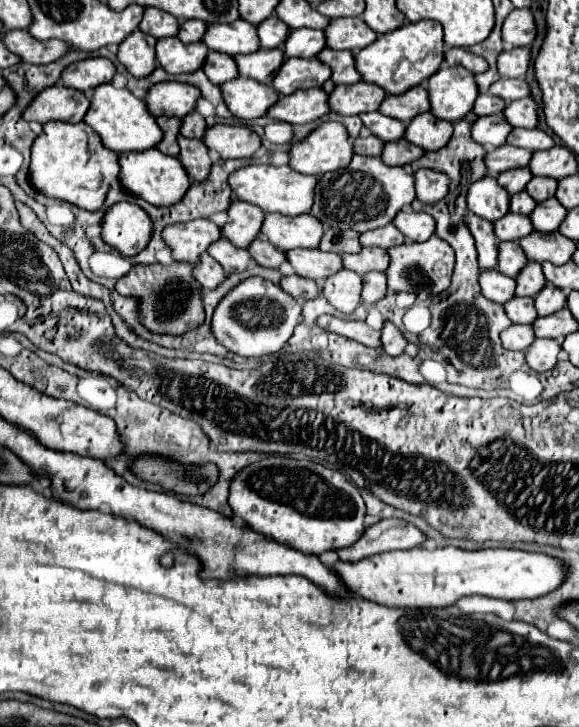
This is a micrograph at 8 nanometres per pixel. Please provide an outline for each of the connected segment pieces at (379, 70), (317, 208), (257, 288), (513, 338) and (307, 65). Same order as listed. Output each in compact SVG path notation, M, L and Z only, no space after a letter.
M435 20L407 22L401 28L377 36L377 40L355 52L355 68L365 82L381 86L387 94L403 94L437 72L443 50L443 28Z
M353 154L349 168L319 176L317 188L313 190L313 208L309 214L317 216L325 228L367 232L389 224L403 206L413 202L413 198L413 176L405 174L403 168L385 166L381 158Z
M251 276L229 290L211 316L211 332L221 346L243 358L261 358L279 352L293 334L301 316L301 300L283 292L265 278Z
M511 324L505 332L501 332L501 342L507 350L525 350L533 338L533 328L527 324Z
M287 58L277 70L271 86L279 94L291 94L295 90L321 88L323 82L331 76L331 70L321 64L317 58Z

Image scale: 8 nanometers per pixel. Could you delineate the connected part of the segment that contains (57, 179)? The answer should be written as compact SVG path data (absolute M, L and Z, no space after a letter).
M45 122L41 134L33 140L29 180L35 190L49 198L59 198L85 210L99 210L109 184L117 178L117 174L117 152L109 152L105 146L101 146L101 138L93 134L93 128L89 128L85 122Z

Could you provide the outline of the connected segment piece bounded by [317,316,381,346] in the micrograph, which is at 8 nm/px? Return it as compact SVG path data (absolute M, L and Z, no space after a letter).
M319 316L317 326L327 330L327 332L335 332L335 334L351 338L355 342L361 342L365 346L381 346L381 342L379 342L381 332L369 328L361 320L343 320L343 318L335 318L335 316Z

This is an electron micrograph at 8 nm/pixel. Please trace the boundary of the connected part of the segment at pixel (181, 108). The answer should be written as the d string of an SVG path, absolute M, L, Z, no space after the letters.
M177 80L157 82L147 88L143 98L147 110L153 116L177 116L183 118L193 110L195 100L199 100L199 90L191 84L183 84Z

